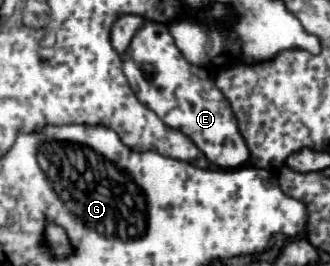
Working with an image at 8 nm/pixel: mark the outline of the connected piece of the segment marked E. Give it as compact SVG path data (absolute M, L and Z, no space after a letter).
M146 21L136 31L124 53L124 75L128 77L134 95L148 105L148 109L152 109L168 127L180 129L184 135L192 137L196 147L218 167L236 169L250 159L236 117L216 87L214 77L206 69L196 69L182 57L164 23Z

